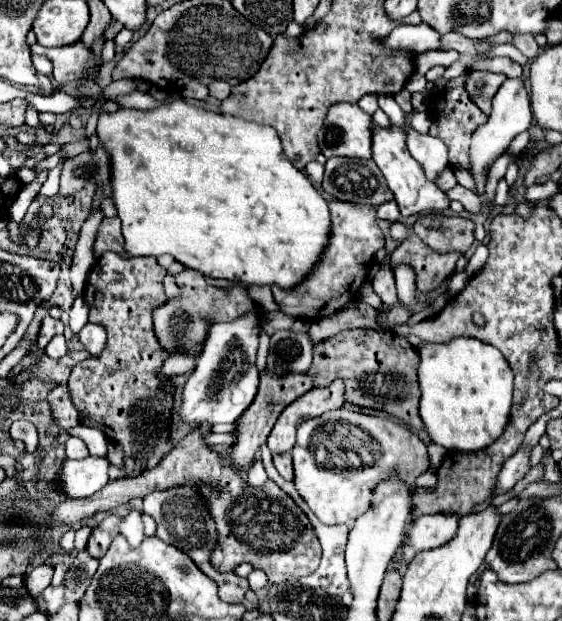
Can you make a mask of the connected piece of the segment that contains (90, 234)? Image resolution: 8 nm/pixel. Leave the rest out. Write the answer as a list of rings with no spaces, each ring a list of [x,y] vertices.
[[[84,228],[80,232],[80,240],[76,244],[76,252],[74,252],[72,266],[70,266],[70,280],[72,280],[72,286],[74,286],[74,296],[78,296],[84,290],[86,276],[96,262],[94,254],[92,254],[92,242],[94,242],[96,230],[98,228]]]

